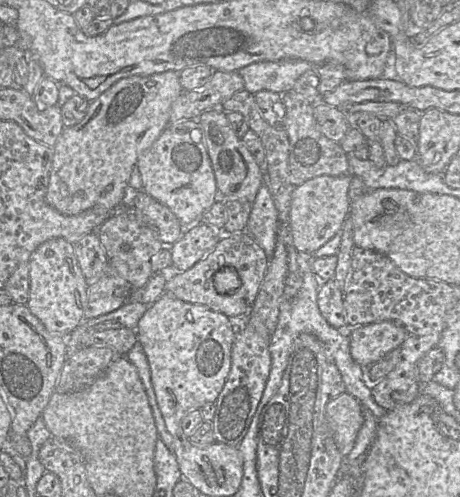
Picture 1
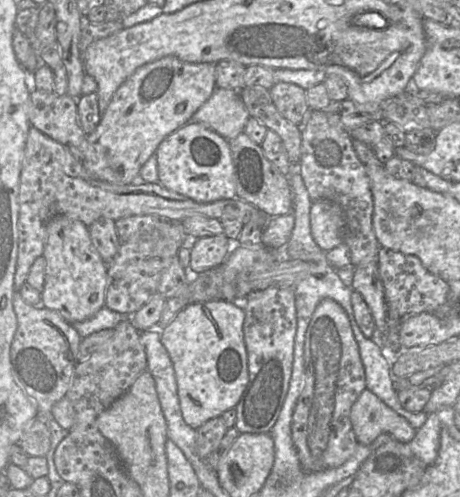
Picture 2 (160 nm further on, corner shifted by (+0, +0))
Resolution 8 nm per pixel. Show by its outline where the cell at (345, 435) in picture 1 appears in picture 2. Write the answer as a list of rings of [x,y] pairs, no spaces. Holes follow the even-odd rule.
[[[368,389],[363,390],[352,405],[350,419],[359,444],[370,444],[380,434],[408,443],[417,431]]]

